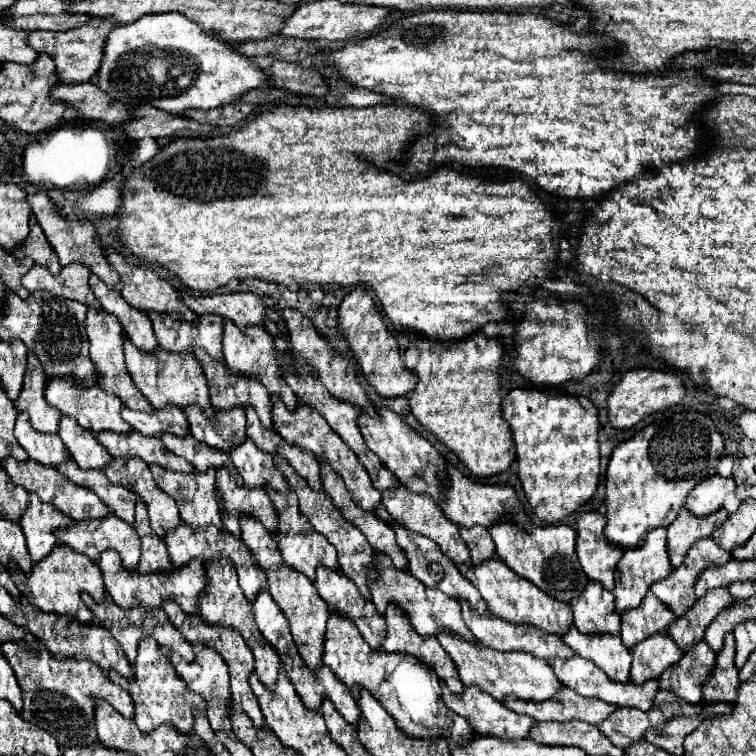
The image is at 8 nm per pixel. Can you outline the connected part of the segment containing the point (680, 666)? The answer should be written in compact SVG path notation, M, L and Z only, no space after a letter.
M700 642L700 646L688 650L684 658L676 666L672 666L672 670L664 670L664 674L658 678L660 688L690 704L696 704L702 700L704 682L714 672L714 666L714 650L706 642Z

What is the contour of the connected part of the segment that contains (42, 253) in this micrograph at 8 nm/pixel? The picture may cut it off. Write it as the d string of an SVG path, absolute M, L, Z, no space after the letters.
M34 216L30 218L30 236L26 238L26 242L22 246L22 254L32 258L36 264L46 266L52 274L60 274L60 270L62 270L62 266L58 264L56 252L48 244L48 240L46 240L46 236Z

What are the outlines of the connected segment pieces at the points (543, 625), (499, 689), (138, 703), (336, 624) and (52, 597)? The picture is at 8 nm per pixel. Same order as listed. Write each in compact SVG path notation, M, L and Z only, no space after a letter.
M492 558L488 562L472 566L472 570L464 570L464 566L458 566L458 568L476 586L476 590L488 604L488 610L492 616L512 624L532 624L544 632L552 632L560 636L564 636L572 628L574 618L572 618L570 602L550 598L548 594L538 590L530 580L514 574L500 558Z
M440 634L438 640L454 660L464 686L476 686L490 694L492 698L496 698L498 702L504 702L506 696L516 696L526 702L544 702L564 688L564 684L556 678L552 666L542 658L532 658L532 654L496 652L484 646L468 646L468 642L452 638L452 634Z
M144 638L140 642L134 674L136 674L134 682L120 678L120 684L130 692L134 700L134 722L140 728L140 732L150 734L158 726L170 724L180 734L190 734L194 730L194 716L206 714L206 702L198 694L188 690L188 686L176 674L170 658L160 650L154 638Z
M332 612L330 620L328 620L328 632L326 632L326 642L324 642L324 664L334 672L336 678L340 678L352 692L356 690L368 690L382 706L384 710L396 720L398 728L410 736L410 738L428 738L432 740L432 736L426 736L426 728L408 720L408 714L400 710L400 700L398 700L398 690L394 692L394 684L392 684L392 672L402 664L412 660L412 656L406 654L388 654L388 652L380 652L376 654L376 650L372 650L364 638L360 638L360 632L356 630L356 626L352 626L352 622L348 622L346 618L340 618Z
M64 544L56 546L56 550L52 550L52 554L44 558L44 562L34 564L32 576L26 580L24 588L26 588L24 596L32 606L40 608L42 612L68 616L72 622L78 622L82 626L94 624L94 614L82 602L82 592L88 592L94 598L94 602L108 600L100 566L90 558L84 558L84 554L76 554L74 550L68 550L68 546Z

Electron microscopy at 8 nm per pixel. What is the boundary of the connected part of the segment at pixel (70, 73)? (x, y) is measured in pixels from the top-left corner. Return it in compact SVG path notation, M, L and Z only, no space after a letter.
M90 18L80 28L64 30L64 32L50 32L50 30L34 30L28 32L28 44L38 52L38 54L48 54L54 64L56 64L56 76L64 84L82 84L88 82L96 70L100 68L100 58L102 58L102 44L108 32L114 26L108 26L108 22L100 22L98 18Z

